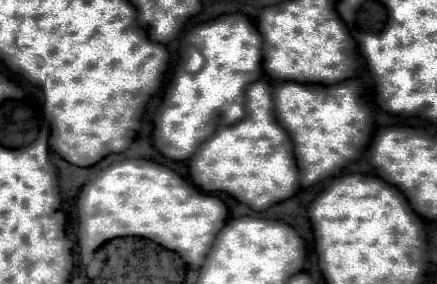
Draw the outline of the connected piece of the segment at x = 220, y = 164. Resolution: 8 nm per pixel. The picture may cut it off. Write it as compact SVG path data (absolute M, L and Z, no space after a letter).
M257 81L247 89L245 117L223 127L207 139L189 161L189 175L203 191L223 191L255 211L263 211L289 199L297 191L299 171L293 159L291 141L273 117L271 83Z

